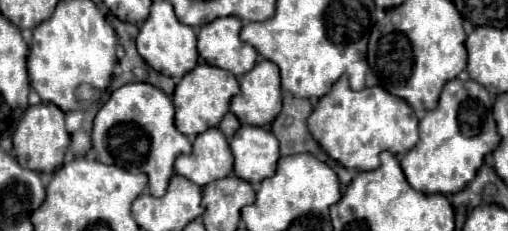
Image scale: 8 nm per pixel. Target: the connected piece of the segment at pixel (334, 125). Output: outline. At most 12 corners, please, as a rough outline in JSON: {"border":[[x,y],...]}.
{"border":[[339,78],[309,116],[345,168],[409,152],[417,116],[381,86]]}

